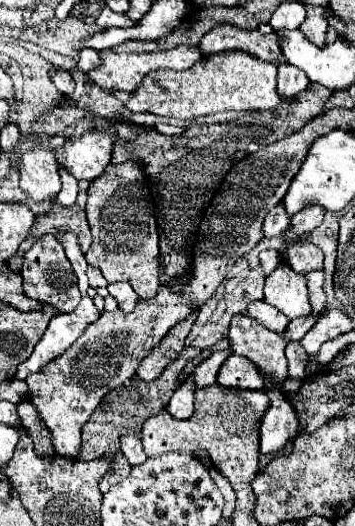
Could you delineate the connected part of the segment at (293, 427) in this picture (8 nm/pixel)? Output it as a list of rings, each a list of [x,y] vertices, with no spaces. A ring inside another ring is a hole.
[[[267,391],[271,407],[261,421],[261,453],[279,453],[289,439],[297,437],[299,421],[287,405],[287,397],[281,391]],[[285,403],[285,405],[283,405]]]

